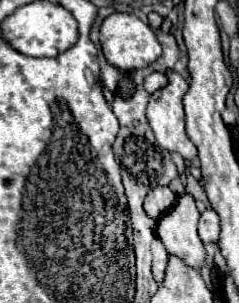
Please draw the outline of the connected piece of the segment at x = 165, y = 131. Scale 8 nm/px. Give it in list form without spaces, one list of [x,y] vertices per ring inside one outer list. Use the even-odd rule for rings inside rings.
[[[175,72],[167,74],[169,84],[151,94],[147,106],[147,122],[155,134],[155,140],[169,152],[177,152],[183,160],[193,160],[197,150],[185,134],[185,110],[183,96],[189,84]]]

